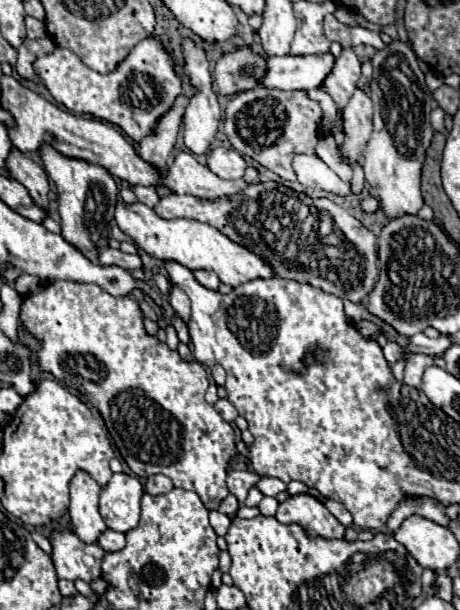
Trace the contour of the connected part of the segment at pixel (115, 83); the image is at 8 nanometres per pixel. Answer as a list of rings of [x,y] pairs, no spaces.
[[[148,36],[138,42],[132,52],[118,64],[114,72],[100,74],[82,64],[82,60],[68,48],[56,46],[54,52],[34,60],[34,72],[48,88],[54,100],[76,114],[90,114],[110,122],[134,142],[140,144],[144,136],[154,132],[156,122],[172,108],[174,100],[182,94],[182,80],[176,74],[172,54],[166,46],[168,38]]]

